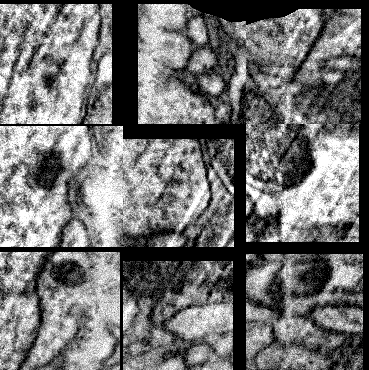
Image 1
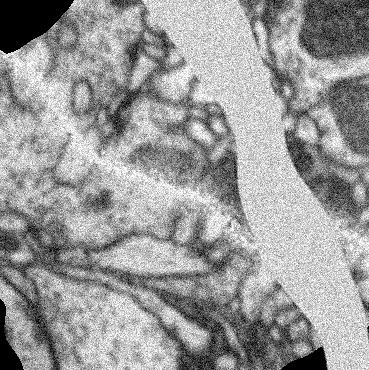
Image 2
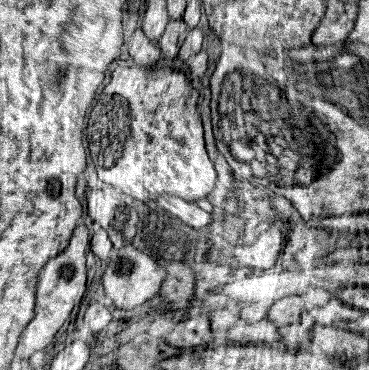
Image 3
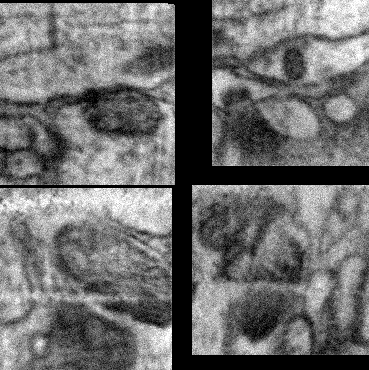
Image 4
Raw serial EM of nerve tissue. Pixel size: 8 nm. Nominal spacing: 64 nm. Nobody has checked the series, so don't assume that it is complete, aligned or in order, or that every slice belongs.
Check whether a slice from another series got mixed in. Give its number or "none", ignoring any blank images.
2

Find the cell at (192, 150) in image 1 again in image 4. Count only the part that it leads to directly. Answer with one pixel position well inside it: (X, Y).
(131, 154)

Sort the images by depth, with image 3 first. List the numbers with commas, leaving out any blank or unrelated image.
3, 1, 4

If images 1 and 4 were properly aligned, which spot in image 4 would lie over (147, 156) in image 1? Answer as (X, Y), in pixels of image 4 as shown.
(117, 168)

